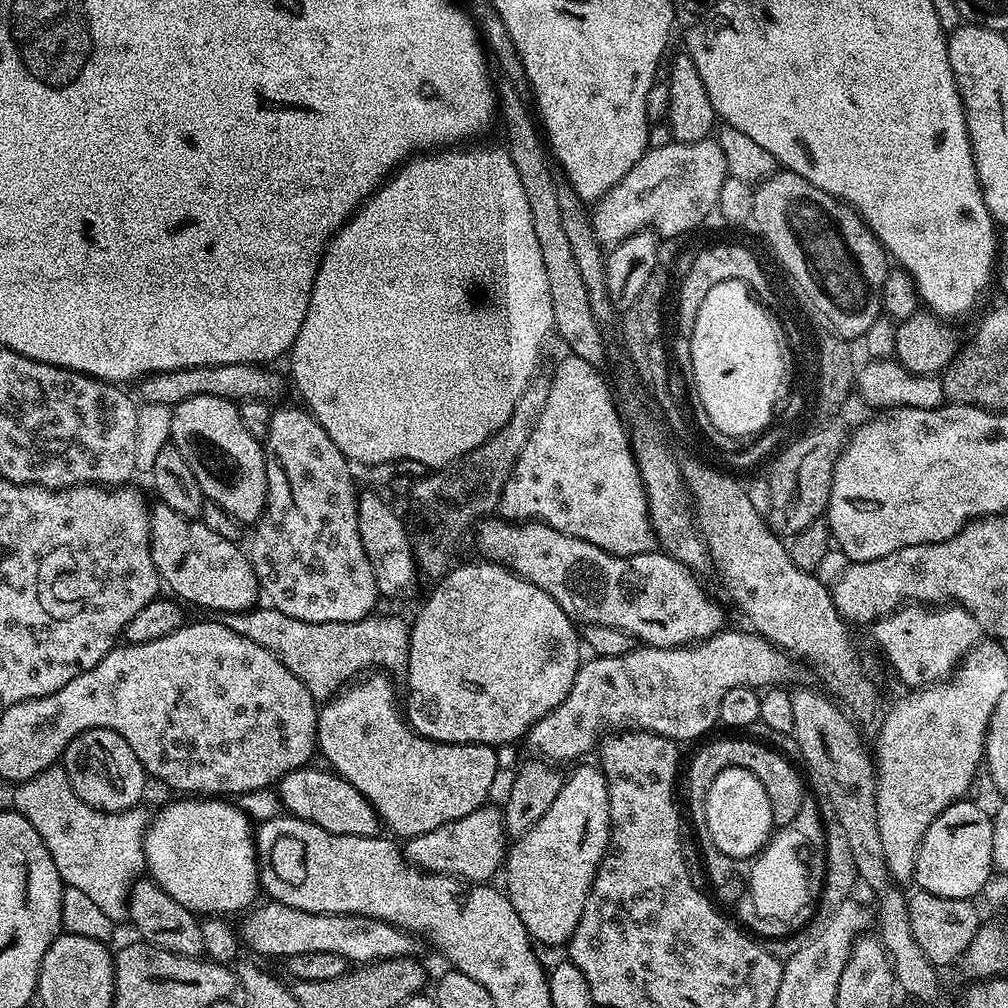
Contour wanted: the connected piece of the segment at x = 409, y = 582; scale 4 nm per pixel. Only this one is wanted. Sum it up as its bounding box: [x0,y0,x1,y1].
[358,492,418,597]

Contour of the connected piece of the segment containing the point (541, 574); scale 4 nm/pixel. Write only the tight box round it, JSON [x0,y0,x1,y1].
[476,519,725,648]

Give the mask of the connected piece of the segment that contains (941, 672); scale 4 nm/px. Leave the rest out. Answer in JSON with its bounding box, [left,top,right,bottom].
[872,604,982,688]

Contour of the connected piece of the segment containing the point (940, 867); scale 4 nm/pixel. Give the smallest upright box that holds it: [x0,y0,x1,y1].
[915,799,994,900]

